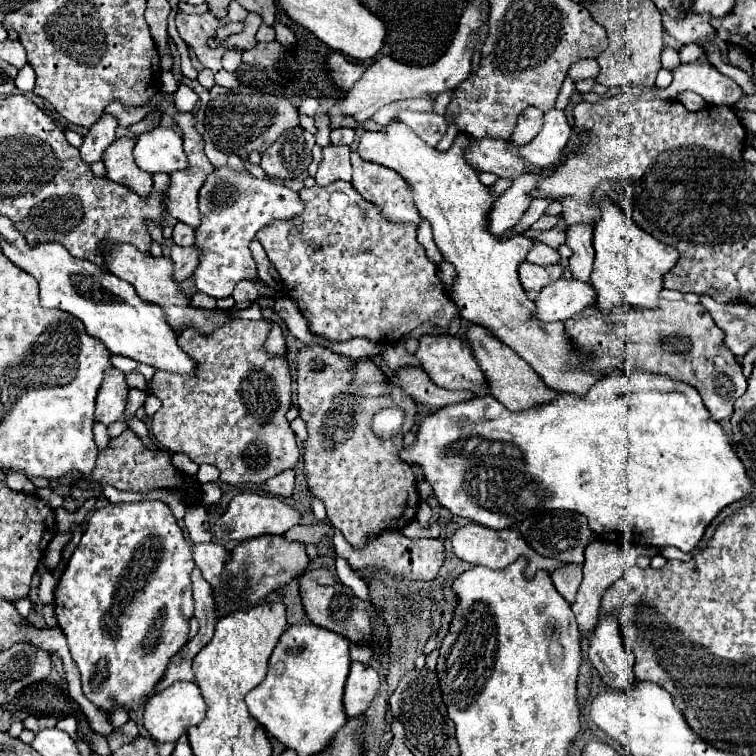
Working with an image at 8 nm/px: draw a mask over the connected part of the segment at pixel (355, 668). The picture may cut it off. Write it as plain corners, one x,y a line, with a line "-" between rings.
352,662
350,674
344,688
344,710
346,716
358,716
364,714
368,704
374,700
376,692
380,688
378,672
370,664

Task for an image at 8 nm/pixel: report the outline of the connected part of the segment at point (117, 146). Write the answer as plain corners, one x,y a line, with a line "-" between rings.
118,138
108,146
102,162
106,166
106,176
112,182
124,184
124,186
140,192
140,196
144,196
152,188
152,174
148,174
136,166
136,162
132,158
132,148
134,148
132,138

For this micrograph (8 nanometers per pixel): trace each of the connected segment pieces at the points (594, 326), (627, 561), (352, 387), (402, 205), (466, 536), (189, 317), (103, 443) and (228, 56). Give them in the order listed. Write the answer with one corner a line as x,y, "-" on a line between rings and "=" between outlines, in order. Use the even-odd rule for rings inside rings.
664,300
656,310
622,306
608,314
600,312
600,308
592,304
580,314
564,320
564,328
574,350
586,356
578,364
580,370
608,370
614,362
626,362
632,368
668,374
670,378
682,380
700,392
714,422
730,418
734,402
746,392
746,378
740,362
724,346
722,330
700,304
=
599,538
594,539
592,544
588,544
588,548
584,552
584,558
586,558
584,560
584,580
580,584
576,602
572,604
572,610
574,610
574,616
578,620
578,626
580,626
582,634
594,630
594,626
598,622
598,616
600,616
600,602
602,602
602,596
604,596
606,588
612,586
612,582
616,582
624,574
626,568
636,566
636,562
638,562
640,556
654,558
658,552
660,550
657,547
648,546
648,544
618,545
=
306,346
298,354
298,406
300,416
306,420
308,426
308,438
304,442
304,472
308,490
326,506
330,524
344,534
348,544
360,550
378,532
402,530
404,526
408,526
416,518
420,502
416,476
412,468
404,460
400,460
402,438
412,428
416,416
416,404
412,402
412,398
408,398
402,390
388,386
382,370
366,358
350,360
322,346
-
316,362
322,364
320,370
314,368
-
388,406
402,408
406,414
406,422
400,434
382,442
378,436
374,436
370,420
376,412
=
352,152
352,186
360,192
360,196
368,202
372,202
374,206
378,206
380,214
384,214
384,218
388,218
390,222
400,222
400,224
414,224
420,226
424,220
420,218
420,212
416,210
414,198
412,198
412,190
408,188
408,184
404,182
404,178
400,178
400,174
396,174
396,170
374,164
374,162
366,162
358,156
358,152
=
476,522
472,524
466,524
466,526
460,526
454,536
452,536
452,548
454,548
454,554
464,560
464,562
470,562
470,564
480,564
480,566
486,566
486,568
492,568
492,570
502,570
506,566
510,566
518,556
526,556
528,558
528,570
526,574
532,576
536,570
548,570
548,572
554,572
562,562
558,560
552,560
552,558
544,558
540,554
536,554
522,538
520,532
516,530
492,530
492,528
486,528
486,526
480,526
=
108,242
106,248
106,262
108,262
108,270
112,270
114,276
130,282
134,288
136,288
136,294
144,300
144,302
152,302
152,304
158,304
164,314
168,316
168,322
172,328
194,328
198,330
202,336
210,336
214,334
216,330
220,330
220,326
228,324
230,320
236,318
236,312
244,310
246,306
244,304
234,304
232,308
228,310
220,310
220,308
214,308
214,310
204,310
204,308
196,308
192,306
192,300
190,296
180,288
180,284
174,280
172,276
172,260
170,258
154,258
154,256
146,256
142,254
140,250
136,250
134,246
130,244
112,244
=
96,422
96,424
94,424
94,440
96,440
96,444
98,444
98,448
100,448
100,450
108,446
110,436
108,436
108,432
106,432
106,426
104,426
104,424
100,424
100,422
=
230,48
222,56
222,66
228,72
236,72
236,68
240,66
240,62
242,62
242,52
238,48

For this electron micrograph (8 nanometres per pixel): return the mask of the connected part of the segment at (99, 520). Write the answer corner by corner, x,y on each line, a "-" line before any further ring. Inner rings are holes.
146,500
146,502
130,502
130,504
108,504
92,514
92,518
86,524
86,530
80,538
80,544
72,552
66,570
56,586
56,618
58,626
64,630
68,638
68,646
72,652
74,662
80,668
82,674
82,690
88,700
96,704
96,708
108,712
114,706
126,706
128,710
138,710
146,704
146,698
152,694
154,686
162,678
170,658
186,644
188,640
188,622
194,614
194,598
192,598
192,584
190,584
190,572
194,570
194,560
190,554
190,542
186,542
180,526
176,524
176,518
172,516
170,508
164,502
158,500

